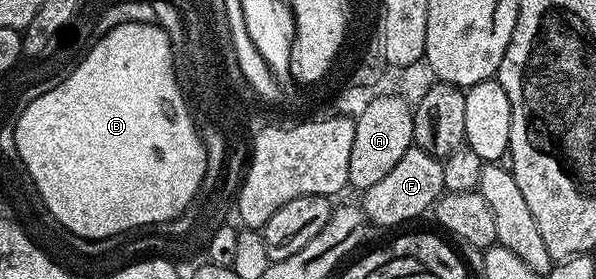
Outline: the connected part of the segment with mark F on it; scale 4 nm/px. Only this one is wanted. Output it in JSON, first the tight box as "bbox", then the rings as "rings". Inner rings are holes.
{"bbox":[363,146,445,227],"rings":[[[412,146],[407,153],[403,153],[399,165],[383,177],[383,181],[371,185],[371,189],[363,192],[363,210],[366,220],[377,227],[397,227],[400,223],[409,223],[417,219],[425,210],[432,208],[445,191],[443,173],[445,164],[440,158],[423,150],[419,146]]]}

